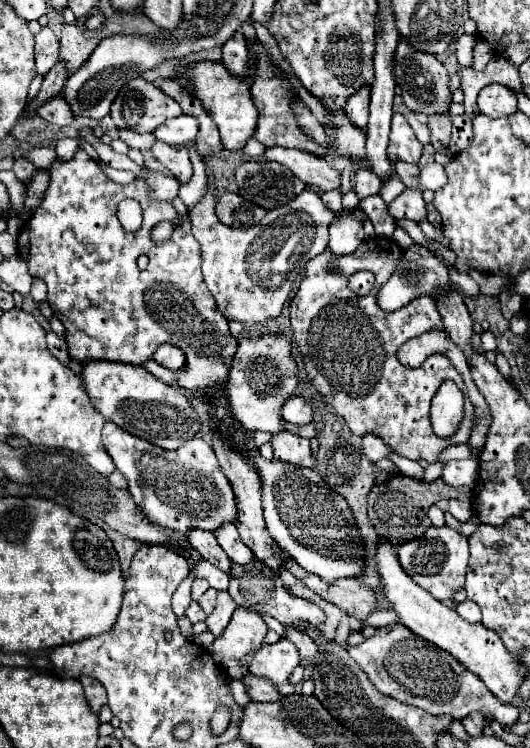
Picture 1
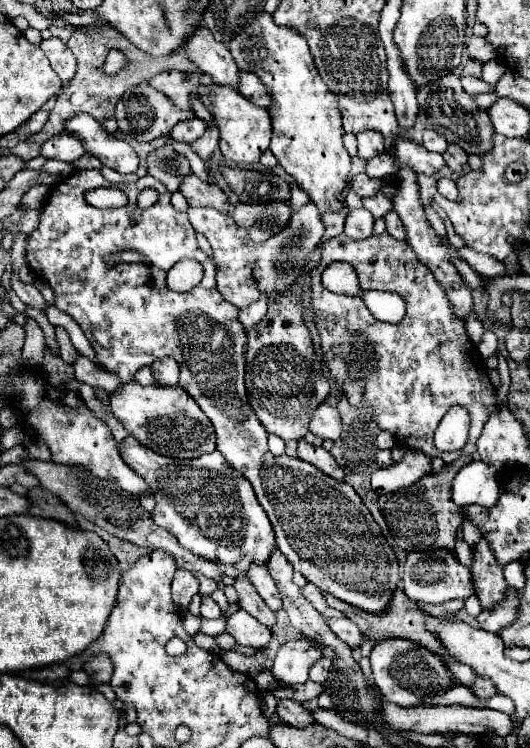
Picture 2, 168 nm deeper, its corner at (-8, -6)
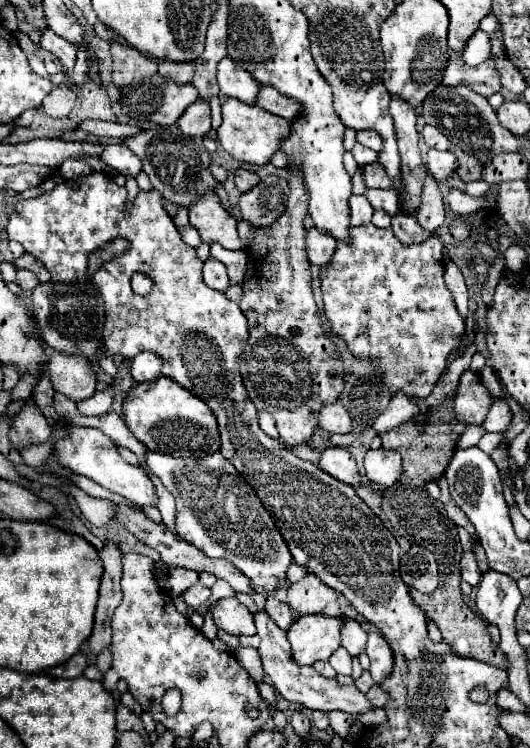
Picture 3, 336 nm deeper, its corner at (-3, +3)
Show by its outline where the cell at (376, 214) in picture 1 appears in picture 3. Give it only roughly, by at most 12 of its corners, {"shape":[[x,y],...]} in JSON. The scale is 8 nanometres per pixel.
{"shape":[[396,213],[392,231],[404,245],[422,243],[430,233],[414,215]]}

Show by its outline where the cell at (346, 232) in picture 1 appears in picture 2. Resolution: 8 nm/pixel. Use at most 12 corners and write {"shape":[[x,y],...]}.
{"shape":[[359,208],[347,214],[345,234],[365,240],[373,230],[373,216]]}

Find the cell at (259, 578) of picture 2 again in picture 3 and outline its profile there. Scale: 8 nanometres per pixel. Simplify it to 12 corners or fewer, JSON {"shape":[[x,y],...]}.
{"shape":[[276,597],[266,599],[266,613],[284,631],[292,625],[292,613]]}

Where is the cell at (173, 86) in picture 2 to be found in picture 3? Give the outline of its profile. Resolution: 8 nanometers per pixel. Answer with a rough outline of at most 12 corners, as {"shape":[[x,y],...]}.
{"shape":[[110,43],[112,83],[152,77],[158,65],[128,45]]}

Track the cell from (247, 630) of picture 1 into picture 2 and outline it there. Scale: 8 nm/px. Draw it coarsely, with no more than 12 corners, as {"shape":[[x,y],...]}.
{"shape":[[245,610],[227,618],[237,644],[265,648],[273,636]]}

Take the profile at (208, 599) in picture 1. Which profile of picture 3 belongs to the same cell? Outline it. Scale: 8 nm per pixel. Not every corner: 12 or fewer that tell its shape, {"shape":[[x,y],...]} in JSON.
{"shape":[[198,581],[182,593],[188,607],[208,601],[210,589]]}

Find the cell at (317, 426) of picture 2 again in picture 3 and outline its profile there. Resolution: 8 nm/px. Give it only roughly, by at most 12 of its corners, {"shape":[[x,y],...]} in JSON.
{"shape":[[324,405],[320,427],[328,433],[352,431],[350,413],[336,405]]}

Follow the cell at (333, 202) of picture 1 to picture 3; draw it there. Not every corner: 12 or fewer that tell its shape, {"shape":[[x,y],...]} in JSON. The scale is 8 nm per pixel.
{"shape":[[306,229],[308,259],[326,267],[336,241],[318,229]]}

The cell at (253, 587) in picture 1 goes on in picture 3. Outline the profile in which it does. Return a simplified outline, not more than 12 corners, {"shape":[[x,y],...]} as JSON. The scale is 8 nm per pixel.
{"shape":[[346,619],[342,647],[358,657],[366,647],[366,631]]}

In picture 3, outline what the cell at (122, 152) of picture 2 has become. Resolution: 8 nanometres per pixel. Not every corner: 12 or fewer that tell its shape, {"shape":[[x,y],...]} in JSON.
{"shape":[[104,145],[102,161],[128,177],[142,161],[126,145]]}

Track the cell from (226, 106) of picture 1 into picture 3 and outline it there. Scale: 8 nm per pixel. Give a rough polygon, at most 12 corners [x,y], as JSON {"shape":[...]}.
{"shape":[[236,99],[222,103],[220,145],[268,165],[290,123]]}

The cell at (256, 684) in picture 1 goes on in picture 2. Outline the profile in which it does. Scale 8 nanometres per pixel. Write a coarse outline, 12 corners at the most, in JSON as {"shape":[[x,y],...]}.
{"shape":[[277,700],[277,714],[285,724],[307,726],[311,714],[299,702]]}

